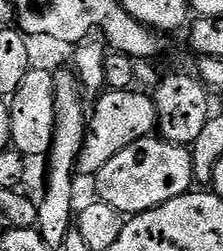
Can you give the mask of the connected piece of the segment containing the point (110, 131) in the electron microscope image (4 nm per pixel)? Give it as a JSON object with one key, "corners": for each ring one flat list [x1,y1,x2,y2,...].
{"corners":[[105,89,97,98,100,99,96,107,91,107,82,152,76,161,76,173,80,176,96,175,102,168,106,168,106,164,110,164,110,160,114,160,114,156,118,156,118,152,122,152,122,148,130,148,130,144,149,137,158,126,156,99,143,89]]}

